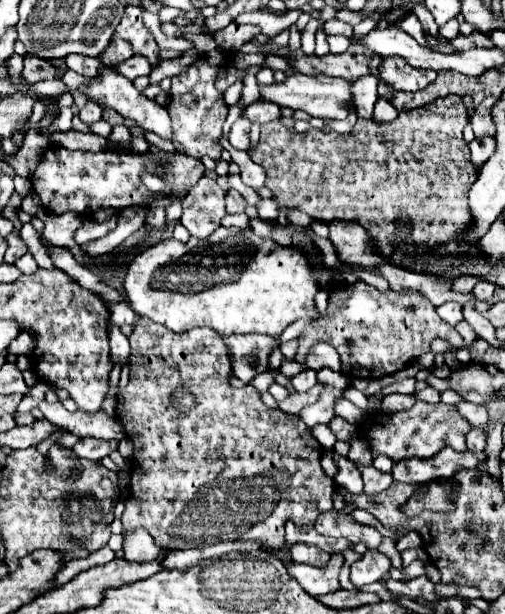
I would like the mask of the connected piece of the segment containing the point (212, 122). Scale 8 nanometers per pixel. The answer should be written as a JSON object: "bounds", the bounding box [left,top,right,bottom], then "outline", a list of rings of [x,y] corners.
{"bounds":[166,51,228,161],"outline":[[[214,51],[204,55],[204,59],[196,59],[192,65],[188,65],[184,73],[172,77],[172,101],[166,107],[172,119],[172,131],[174,131],[172,143],[180,153],[186,153],[196,159],[208,155],[210,159],[218,161],[222,153],[218,139],[222,137],[222,125],[228,115],[228,105],[224,103],[222,93],[214,87],[222,63],[224,57],[218,51]]]}

